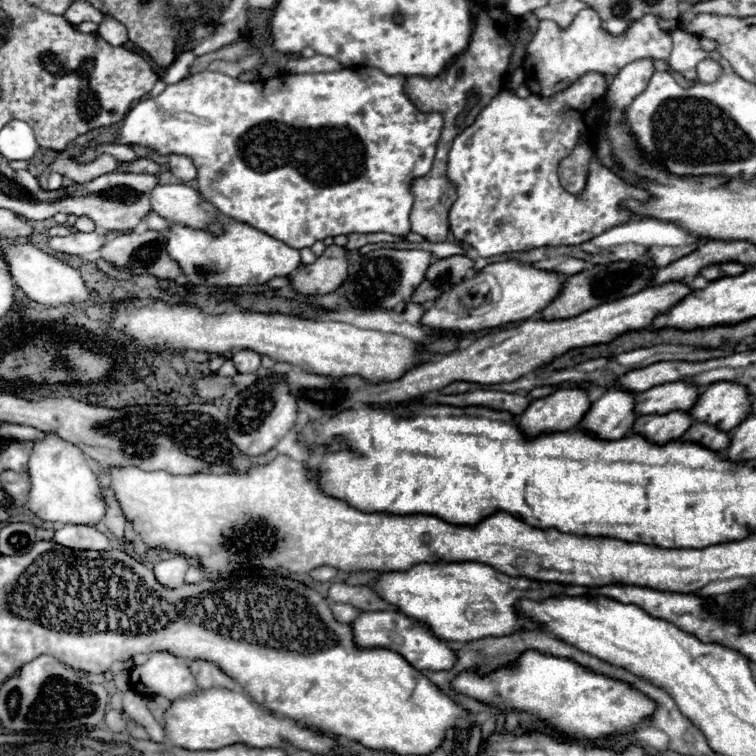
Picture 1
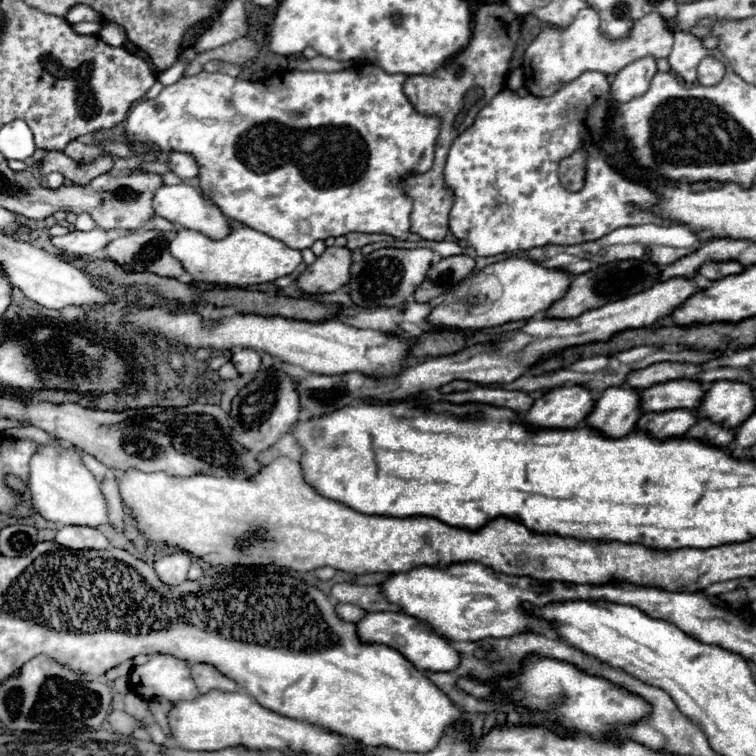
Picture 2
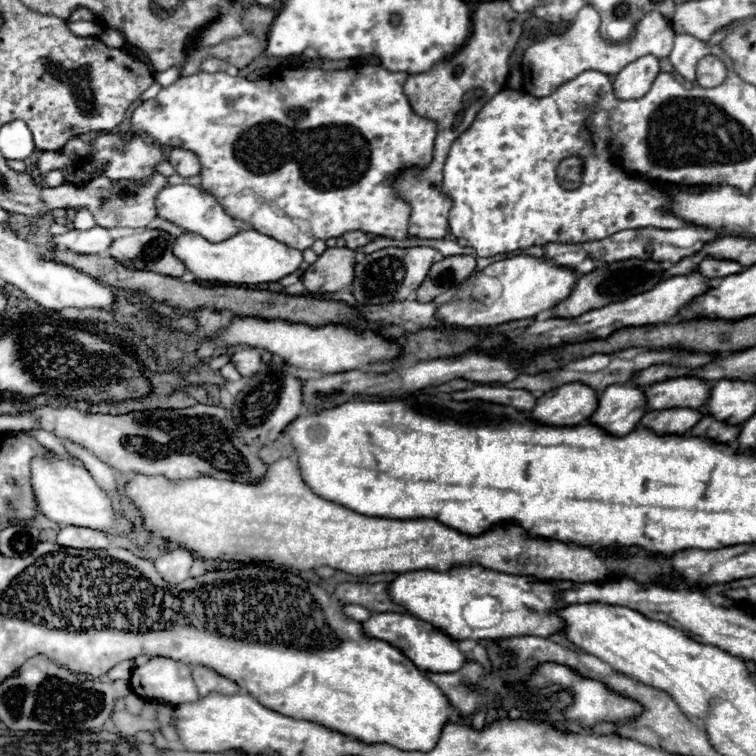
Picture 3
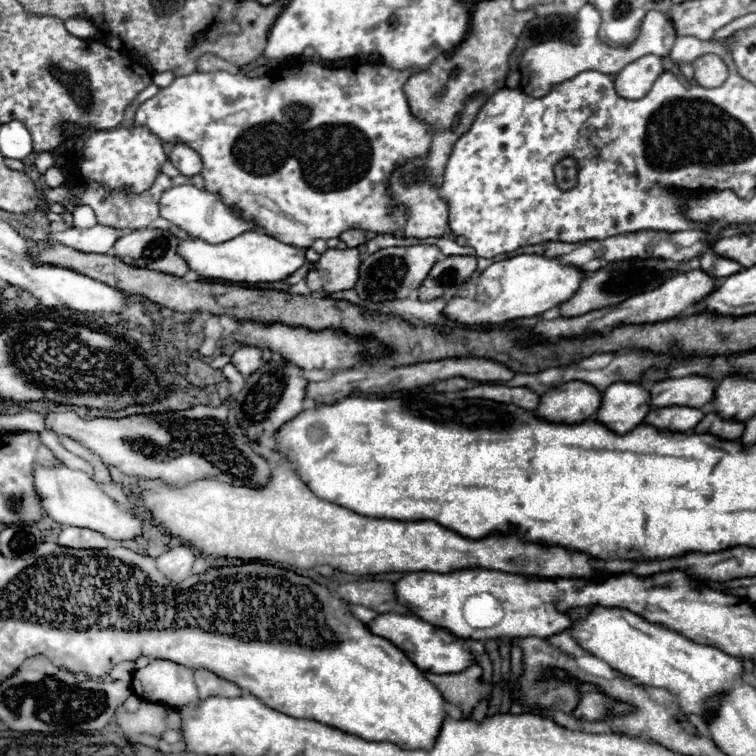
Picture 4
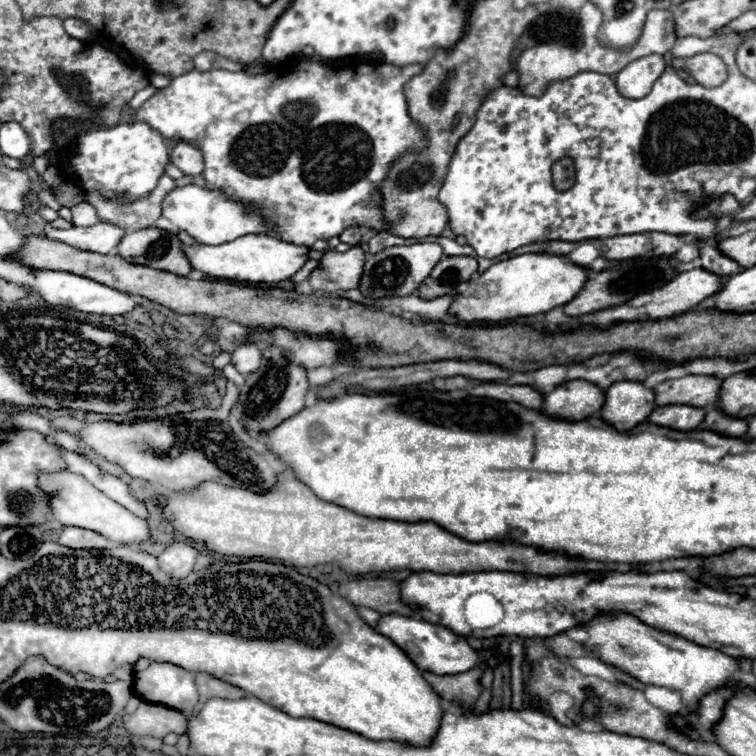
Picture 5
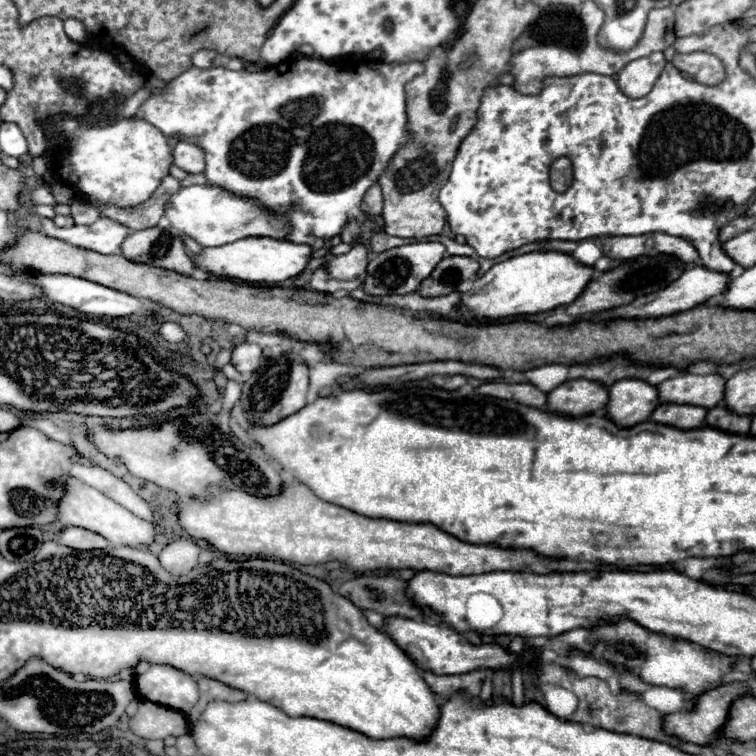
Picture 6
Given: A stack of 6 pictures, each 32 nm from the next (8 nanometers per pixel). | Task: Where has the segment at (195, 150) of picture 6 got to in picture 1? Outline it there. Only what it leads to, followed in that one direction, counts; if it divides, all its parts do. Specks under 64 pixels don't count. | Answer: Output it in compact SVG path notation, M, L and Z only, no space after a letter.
M180 154L168 156L168 168L180 182L188 182L188 180L196 178L196 166L186 156L180 156Z

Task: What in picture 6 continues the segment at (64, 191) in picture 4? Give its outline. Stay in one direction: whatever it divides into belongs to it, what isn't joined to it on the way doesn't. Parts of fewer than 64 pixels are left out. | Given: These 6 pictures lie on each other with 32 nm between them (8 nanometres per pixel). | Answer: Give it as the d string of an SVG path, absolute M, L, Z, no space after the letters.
M166 176L160 182L160 188L144 202L136 204L132 208L116 208L112 204L98 204L100 216L116 220L118 224L124 224L128 230L144 230L158 224L158 220L164 214L164 202L180 188L178 180L172 176Z

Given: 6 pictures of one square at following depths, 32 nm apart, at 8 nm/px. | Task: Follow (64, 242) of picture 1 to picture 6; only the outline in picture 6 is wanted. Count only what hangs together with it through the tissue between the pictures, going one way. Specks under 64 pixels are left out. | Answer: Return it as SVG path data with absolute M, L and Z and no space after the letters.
M98 218L98 222L90 226L70 226L70 228L58 228L52 220L42 220L42 232L46 236L64 240L72 246L94 250L100 254L116 254L120 250L120 244L128 236L128 228L110 220L110 218Z

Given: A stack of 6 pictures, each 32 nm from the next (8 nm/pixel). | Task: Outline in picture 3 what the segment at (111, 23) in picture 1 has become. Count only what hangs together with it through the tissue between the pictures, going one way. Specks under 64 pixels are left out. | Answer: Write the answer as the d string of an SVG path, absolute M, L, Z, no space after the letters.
M104 28L100 40L102 40L106 46L112 46L112 48L122 48L122 44L124 44L124 36L122 36L122 32L116 30L116 28Z

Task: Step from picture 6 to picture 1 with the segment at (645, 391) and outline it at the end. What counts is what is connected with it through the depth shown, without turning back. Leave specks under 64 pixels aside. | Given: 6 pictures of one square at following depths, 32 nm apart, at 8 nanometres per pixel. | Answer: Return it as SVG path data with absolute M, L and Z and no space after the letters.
M608 388L592 408L584 414L578 424L580 430L600 436L600 440L620 440L624 438L636 420L634 396L622 388Z

